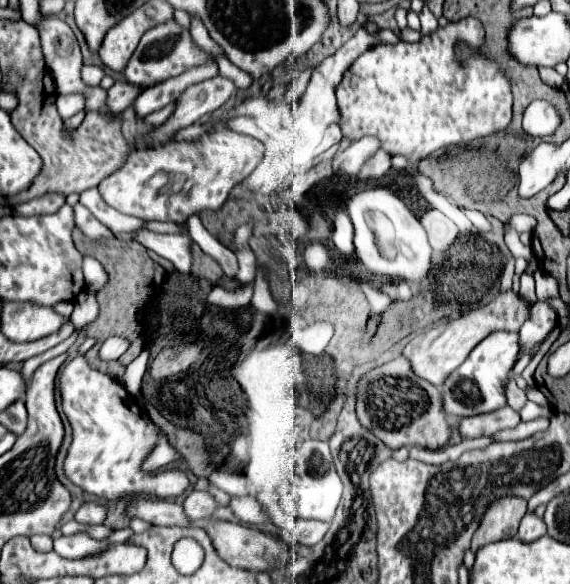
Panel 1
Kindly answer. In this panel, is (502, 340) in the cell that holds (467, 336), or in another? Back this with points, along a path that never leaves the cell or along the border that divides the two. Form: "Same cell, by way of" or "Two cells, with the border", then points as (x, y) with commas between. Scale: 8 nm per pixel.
Two cells, with the border (453, 373), (469, 358), (473, 349), (479, 346), (479, 343), (485, 337), (491, 335), (491, 333), (502, 330), (518, 332)

